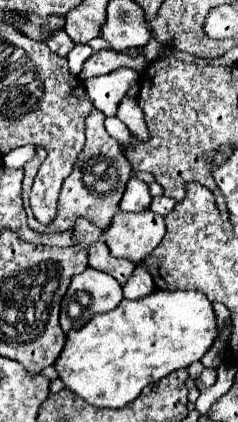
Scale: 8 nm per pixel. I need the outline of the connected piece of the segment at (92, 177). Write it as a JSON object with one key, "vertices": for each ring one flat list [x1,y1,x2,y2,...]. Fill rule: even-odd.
{"vertices":[[91,111,91,115,87,117,87,143,85,143,85,149,83,153,79,155,79,161,73,169,73,173,69,175,67,183,63,183,63,191,61,191,61,197,59,197,59,215,55,219,55,223,51,225,43,226,35,221,32,210,30,208,30,192,37,175,37,169,41,167,43,163,43,147,37,147,35,149,35,157,23,167,23,206,27,214,28,226,33,231,39,233,59,233,59,231,71,231,73,225,75,225,75,219,87,219,91,221,95,227,99,229,107,229,113,221,113,215,119,211,119,201,125,193,125,187,127,187,127,181,131,177,131,163,127,161,127,157,121,153,119,145,115,145,115,141,107,135,105,131,105,125,103,125,105,117,99,115,99,111]]}

